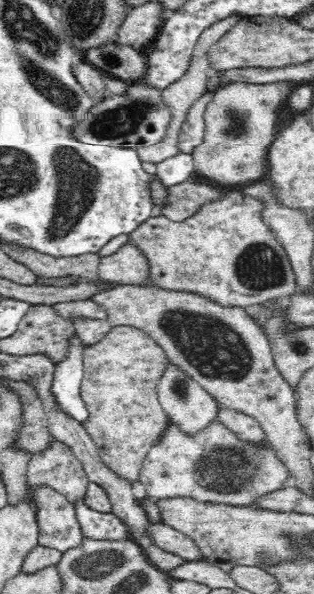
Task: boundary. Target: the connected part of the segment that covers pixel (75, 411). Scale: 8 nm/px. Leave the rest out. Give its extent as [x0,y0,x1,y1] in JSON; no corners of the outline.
[50,334,89,423]

